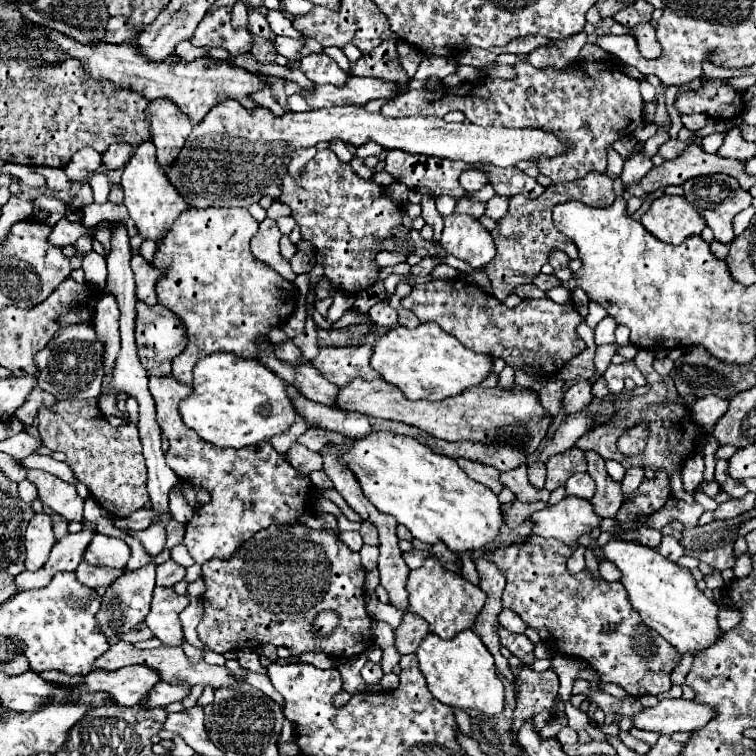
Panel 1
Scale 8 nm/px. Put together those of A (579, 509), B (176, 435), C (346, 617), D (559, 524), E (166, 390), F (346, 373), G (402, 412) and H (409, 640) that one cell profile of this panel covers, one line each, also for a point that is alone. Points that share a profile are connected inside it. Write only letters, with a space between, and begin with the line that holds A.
A D
B E
C
F
G
H

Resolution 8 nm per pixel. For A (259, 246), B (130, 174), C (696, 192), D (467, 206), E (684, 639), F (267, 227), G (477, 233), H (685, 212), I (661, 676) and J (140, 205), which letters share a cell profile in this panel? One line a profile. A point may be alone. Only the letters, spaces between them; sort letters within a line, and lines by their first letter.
A F
B J
C
D
E
G
H
I

